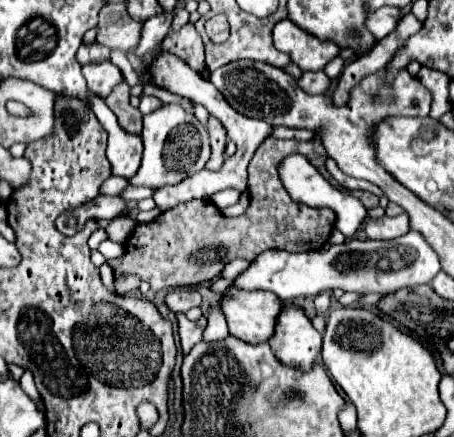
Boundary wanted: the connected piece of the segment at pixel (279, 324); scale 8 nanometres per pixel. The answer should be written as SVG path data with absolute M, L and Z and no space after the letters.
M284 304L276 318L270 348L282 364L306 370L322 350L322 336L316 332L302 306Z

